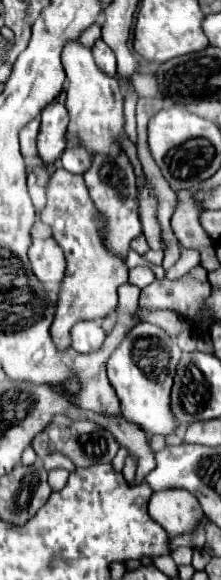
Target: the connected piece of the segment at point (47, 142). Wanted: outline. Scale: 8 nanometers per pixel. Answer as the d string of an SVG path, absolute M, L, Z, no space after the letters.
M54 102L42 110L42 126L38 134L38 156L44 166L52 166L66 148L68 112L62 104Z

